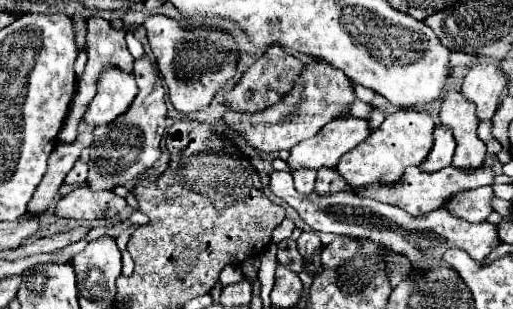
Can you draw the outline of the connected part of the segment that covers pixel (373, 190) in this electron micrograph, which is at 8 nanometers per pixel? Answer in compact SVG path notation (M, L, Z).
M408 166L396 184L368 184L368 188L362 186L354 194L360 198L372 198L372 200L380 200L380 202L398 206L412 216L422 216L436 208L442 208L456 194L478 188L478 186L492 184L492 180L494 180L494 174L488 168L482 168L480 172L476 172L476 176L464 176L464 172L456 172L456 168L452 168L452 166L448 166L436 174L426 174L426 172L418 170L416 166Z

